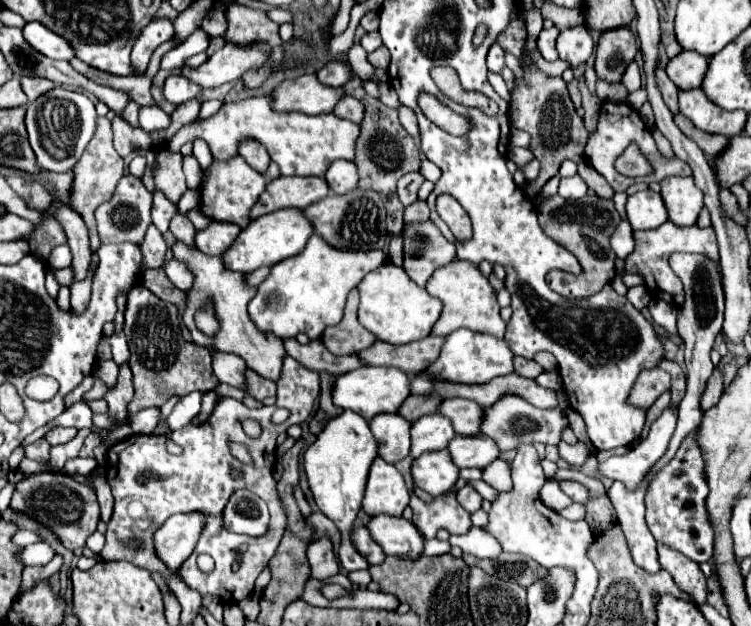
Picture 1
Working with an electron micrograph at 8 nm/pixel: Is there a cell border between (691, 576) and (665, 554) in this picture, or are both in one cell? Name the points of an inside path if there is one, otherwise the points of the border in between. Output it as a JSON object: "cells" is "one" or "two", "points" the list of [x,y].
{"cells":"one","points":[[680,566]]}

